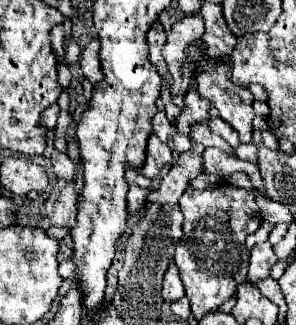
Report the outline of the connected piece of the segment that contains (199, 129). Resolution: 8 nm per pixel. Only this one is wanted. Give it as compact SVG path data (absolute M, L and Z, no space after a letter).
M207 122L193 124L193 126L191 126L191 138L193 138L197 144L203 144L205 148L215 146L215 148L225 150L227 154L233 154L233 148L231 148L231 146L225 146L223 138L217 136L217 134L213 134L213 132L209 130L209 124L207 124Z

